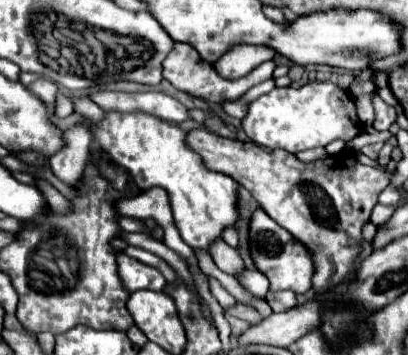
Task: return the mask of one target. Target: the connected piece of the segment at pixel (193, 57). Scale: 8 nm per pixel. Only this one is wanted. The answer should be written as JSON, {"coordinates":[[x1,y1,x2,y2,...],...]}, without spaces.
{"coordinates":[[175,41,177,47,173,47,171,55,163,61,163,77,173,85,177,87,179,91,185,91,193,97,199,97,199,99,205,99,205,101,211,101,211,103,223,103,223,101,235,101,239,99,245,91,249,91,253,85,257,83,263,83,267,79,271,79,271,73,275,69,275,63,273,61,265,61,261,63,259,67,255,67,249,75,241,77,241,79,233,79,233,81,227,81,223,79,215,67,207,61,201,59,201,55,191,47,191,45,185,45,185,43,179,43]]}

